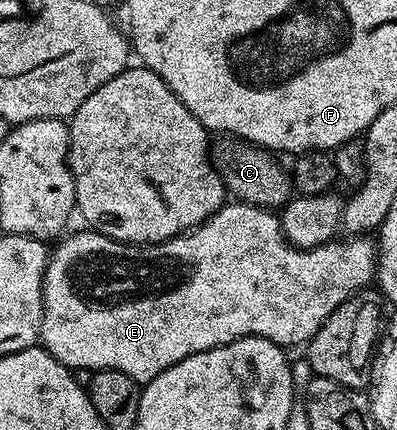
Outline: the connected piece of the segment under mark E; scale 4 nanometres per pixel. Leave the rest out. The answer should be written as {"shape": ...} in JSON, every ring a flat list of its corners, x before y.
{"shape":[[240,201,226,202,225,206,219,208,206,223,162,243,148,245,121,243,118,239,108,239,107,236,100,235,98,231,84,230,77,231,74,235,66,234,60,240,62,243,57,248,55,246,52,248,49,263,45,267,45,280,41,283,43,321,41,322,40,346,49,351,51,357,59,360,64,367,72,369,82,366,92,371,122,371,127,373,127,377,131,377,136,383,142,385,150,383,152,379,159,377,159,373,171,369,171,365,175,365,195,353,203,353,212,347,222,347,228,343,234,343,237,339,246,339,252,335,260,339,269,339,276,347,282,349,297,347,300,343,301,346,308,344,323,325,323,321,327,321,327,317,331,317,331,313,335,313,335,309,339,309,339,305,343,305,343,301,347,301,358,291,366,290,374,282,379,268,379,248,372,238,345,237,340,241,330,241,321,247,312,247,304,251,293,247,285,240,281,220,270,208,256,207]]}

